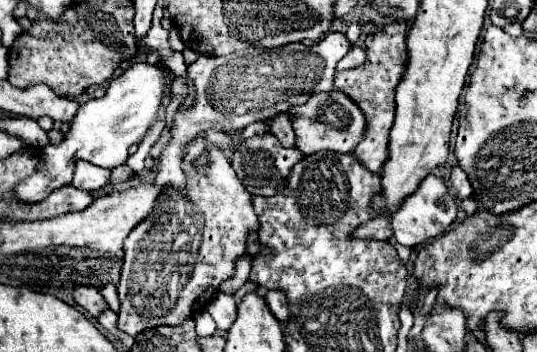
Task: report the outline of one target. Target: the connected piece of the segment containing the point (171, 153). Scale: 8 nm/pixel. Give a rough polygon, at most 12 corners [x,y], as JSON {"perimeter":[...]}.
{"perimeter":[[351,42],[199,56],[157,186],[181,188],[181,156],[213,128],[237,132],[333,90]]}

